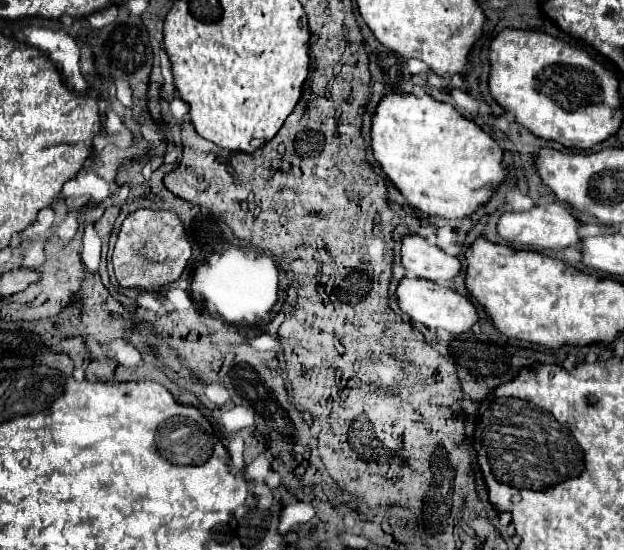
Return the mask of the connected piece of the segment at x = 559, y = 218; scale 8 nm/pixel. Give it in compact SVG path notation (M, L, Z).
M548 203L548 207L536 205L528 211L520 211L520 213L516 213L516 211L504 213L496 225L496 231L502 239L506 239L510 243L518 243L518 245L532 247L538 251L564 249L570 245L578 245L578 241L580 241L576 217L566 207L562 207L560 203Z

